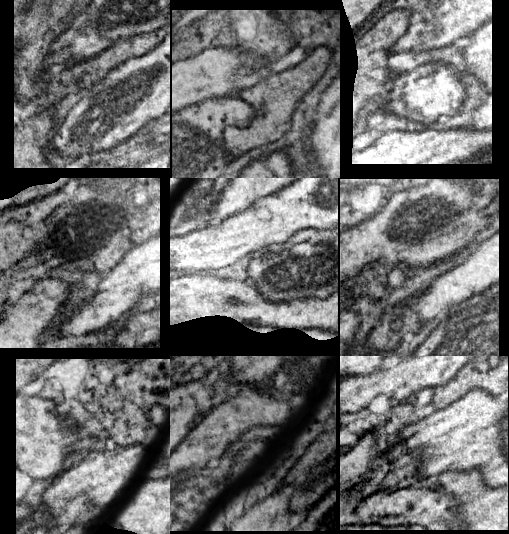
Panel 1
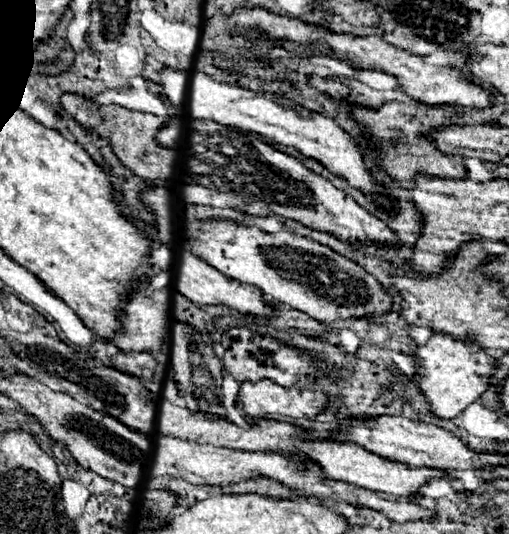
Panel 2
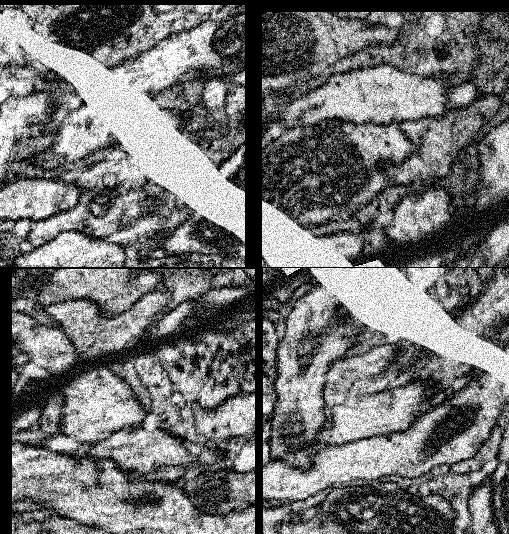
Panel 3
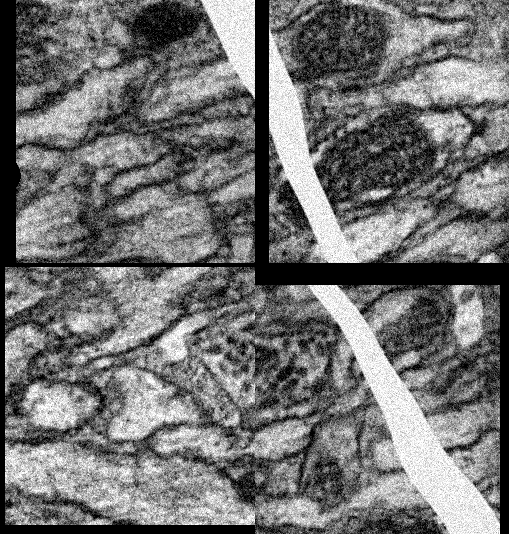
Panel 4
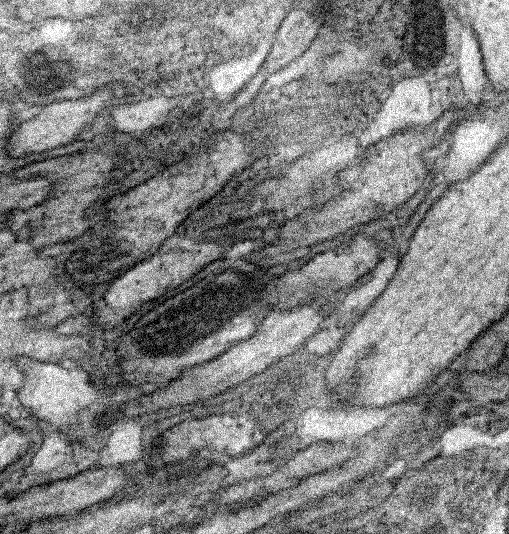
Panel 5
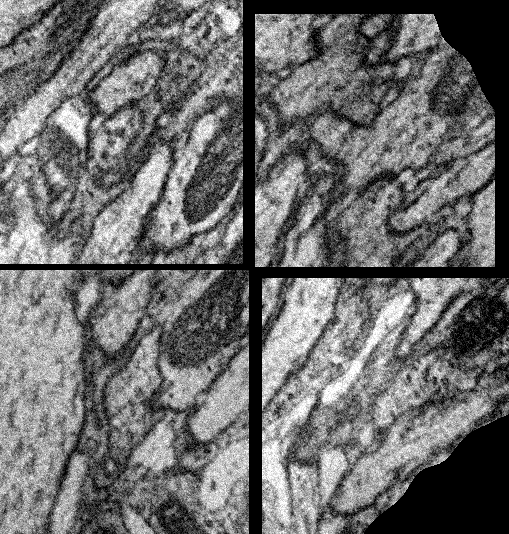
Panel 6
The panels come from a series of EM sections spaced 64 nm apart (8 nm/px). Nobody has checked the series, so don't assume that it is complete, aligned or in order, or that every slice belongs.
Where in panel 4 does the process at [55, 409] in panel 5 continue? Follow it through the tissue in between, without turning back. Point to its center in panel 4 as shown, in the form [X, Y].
[151, 404]

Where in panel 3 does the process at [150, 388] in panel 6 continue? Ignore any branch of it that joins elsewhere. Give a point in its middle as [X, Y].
[438, 141]

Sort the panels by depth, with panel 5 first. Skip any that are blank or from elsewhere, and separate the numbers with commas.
5, 6, 2, 1, 3, 4

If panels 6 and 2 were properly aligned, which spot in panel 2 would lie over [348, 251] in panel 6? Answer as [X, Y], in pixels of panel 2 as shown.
[398, 150]

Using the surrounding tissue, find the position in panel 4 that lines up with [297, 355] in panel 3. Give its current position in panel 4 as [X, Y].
[347, 377]

